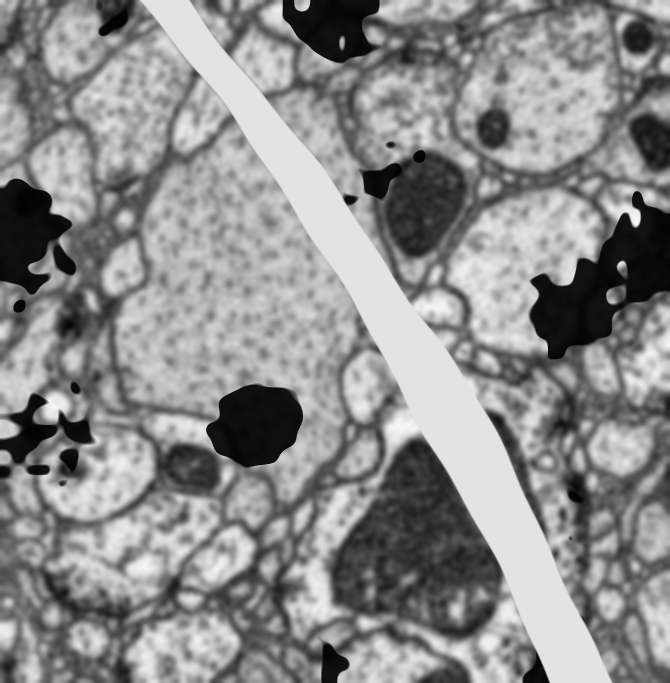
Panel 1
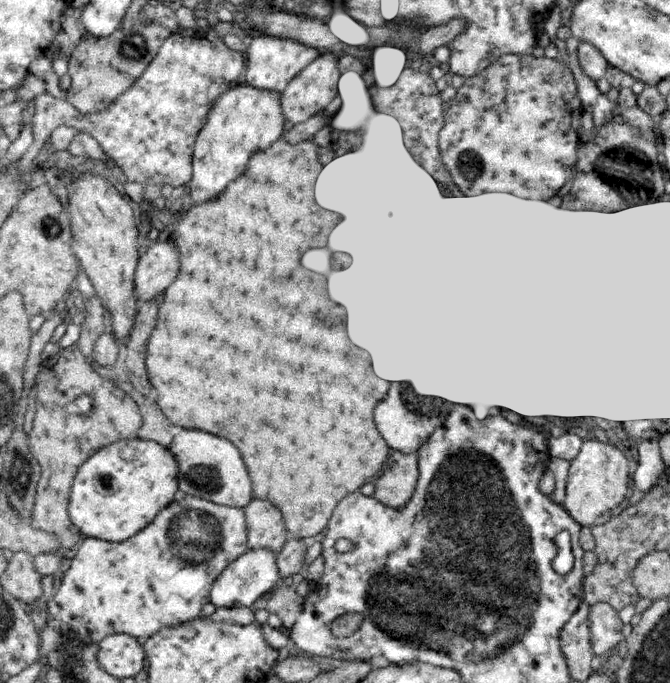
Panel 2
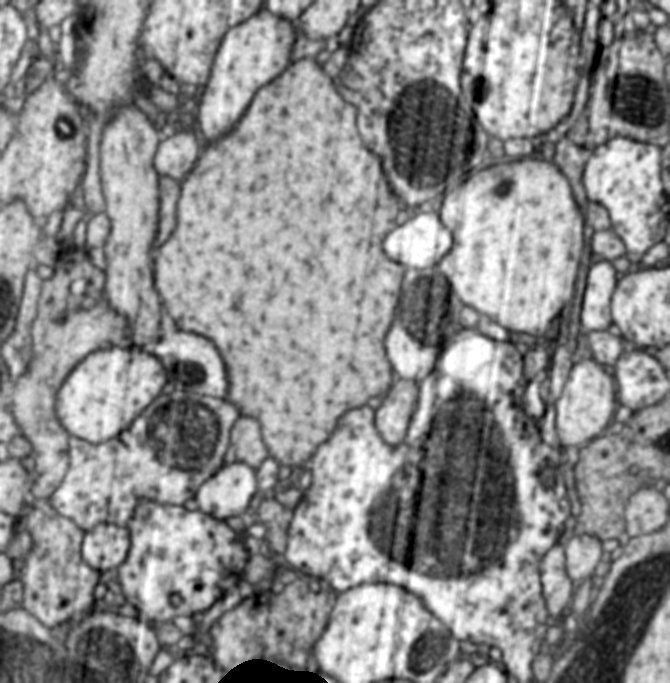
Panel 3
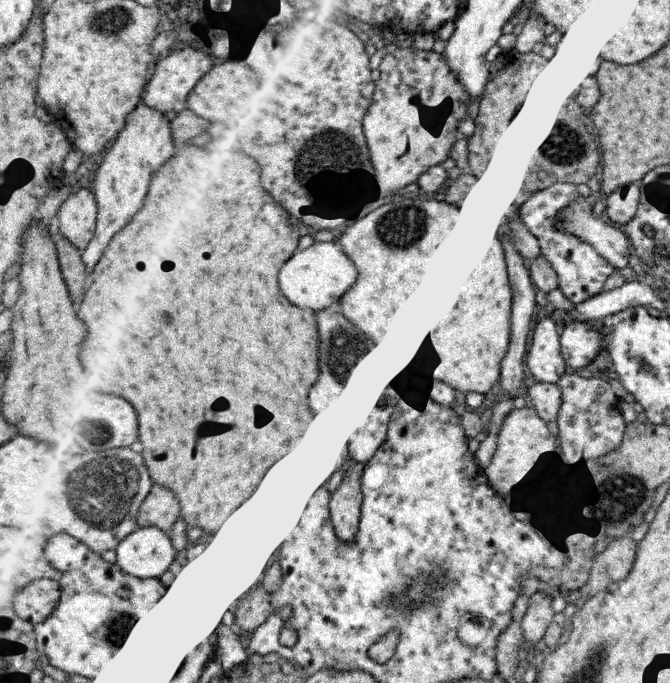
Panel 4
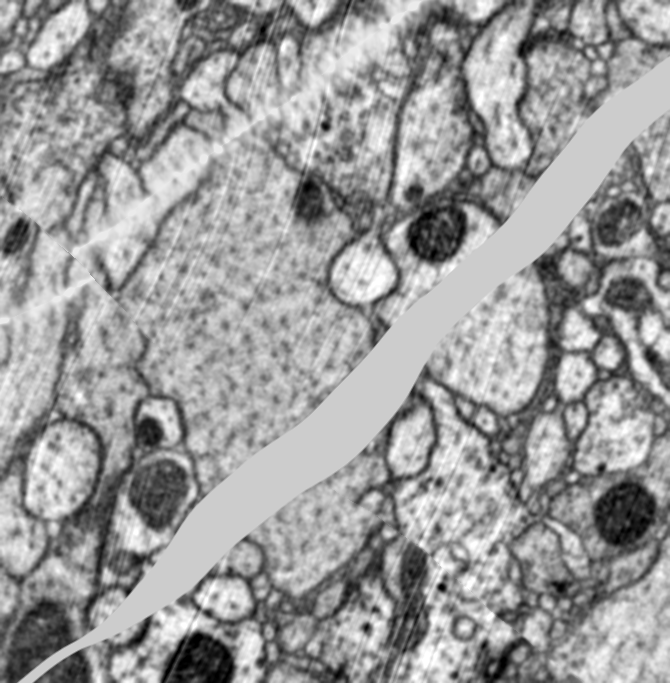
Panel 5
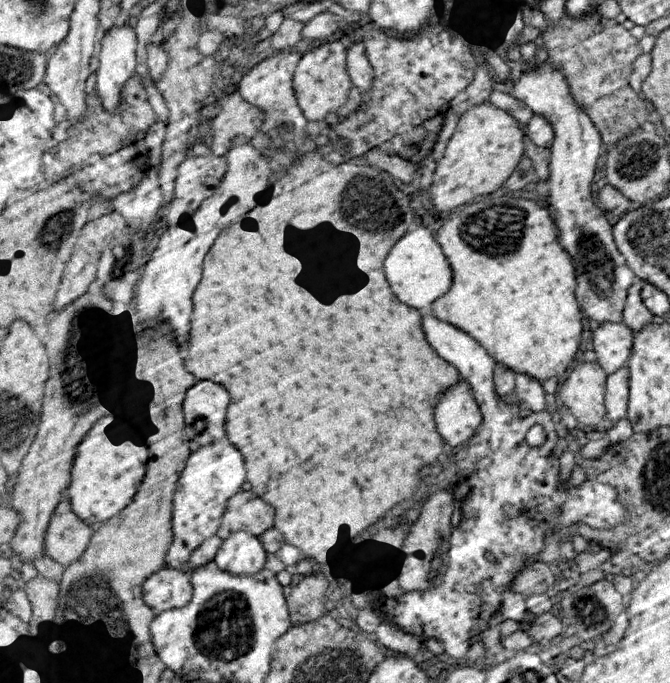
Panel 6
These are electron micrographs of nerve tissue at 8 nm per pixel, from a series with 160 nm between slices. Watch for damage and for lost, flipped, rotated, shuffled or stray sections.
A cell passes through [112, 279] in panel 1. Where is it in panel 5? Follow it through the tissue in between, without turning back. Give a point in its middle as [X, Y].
[124, 187]

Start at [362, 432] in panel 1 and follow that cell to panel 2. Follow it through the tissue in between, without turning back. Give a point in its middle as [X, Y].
[394, 488]

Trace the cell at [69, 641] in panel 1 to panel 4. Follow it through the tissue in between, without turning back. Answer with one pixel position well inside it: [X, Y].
[38, 601]

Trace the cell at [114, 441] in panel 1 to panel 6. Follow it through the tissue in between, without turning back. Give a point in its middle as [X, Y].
[110, 467]

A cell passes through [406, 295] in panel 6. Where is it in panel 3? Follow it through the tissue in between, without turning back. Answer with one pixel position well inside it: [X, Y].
[420, 243]

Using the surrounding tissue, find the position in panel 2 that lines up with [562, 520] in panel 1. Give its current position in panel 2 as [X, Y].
[561, 553]

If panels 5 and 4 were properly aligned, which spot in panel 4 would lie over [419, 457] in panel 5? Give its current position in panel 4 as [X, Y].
[377, 446]

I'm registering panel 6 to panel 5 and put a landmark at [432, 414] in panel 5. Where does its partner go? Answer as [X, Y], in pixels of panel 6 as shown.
[469, 368]

